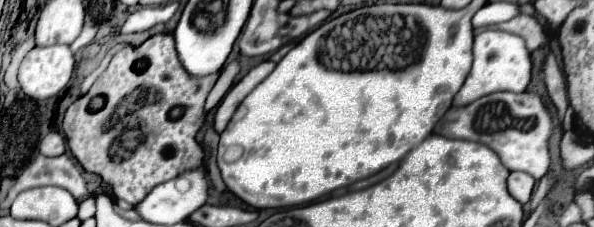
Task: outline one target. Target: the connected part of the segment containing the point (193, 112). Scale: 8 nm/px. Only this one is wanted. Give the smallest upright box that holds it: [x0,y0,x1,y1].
[65,33,213,205]

